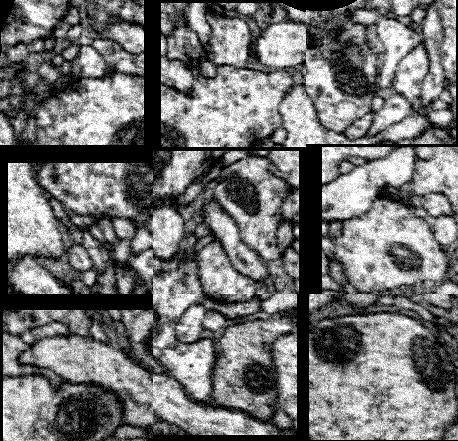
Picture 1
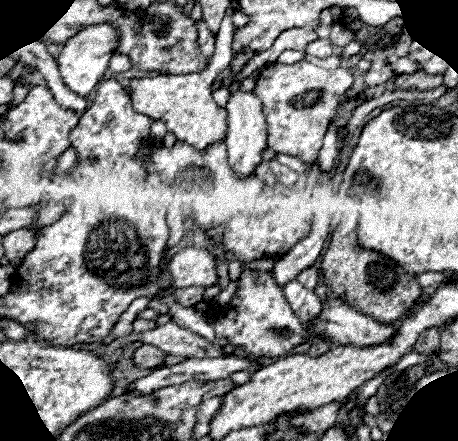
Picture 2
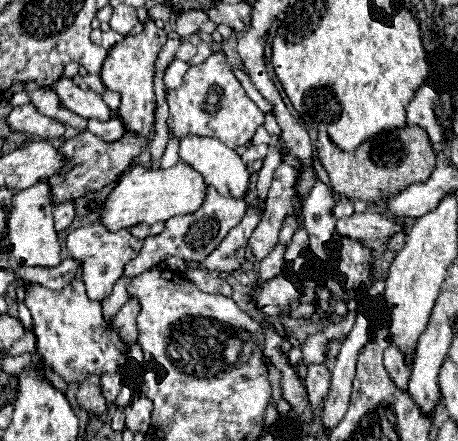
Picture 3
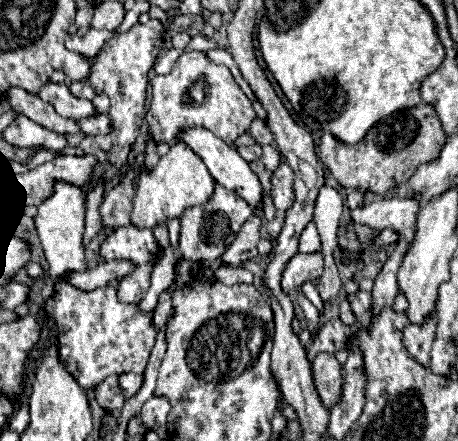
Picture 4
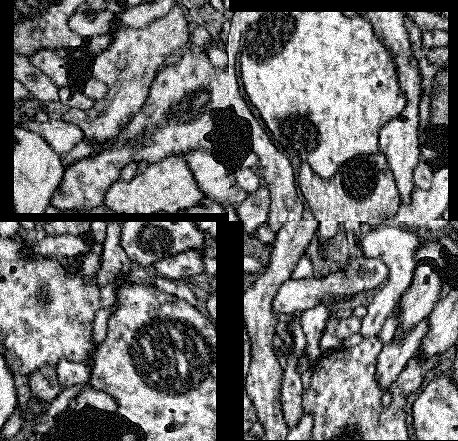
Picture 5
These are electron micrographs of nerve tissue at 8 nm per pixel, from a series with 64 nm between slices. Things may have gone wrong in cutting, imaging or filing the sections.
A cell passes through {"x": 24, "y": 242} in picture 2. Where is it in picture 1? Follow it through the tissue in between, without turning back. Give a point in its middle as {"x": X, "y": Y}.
{"x": 88, "y": 63}

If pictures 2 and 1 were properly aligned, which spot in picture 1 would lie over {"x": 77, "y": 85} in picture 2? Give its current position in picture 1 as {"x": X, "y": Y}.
{"x": 269, "y": 53}

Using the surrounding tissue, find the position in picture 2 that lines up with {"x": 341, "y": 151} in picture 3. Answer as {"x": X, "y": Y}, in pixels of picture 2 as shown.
{"x": 354, "y": 241}

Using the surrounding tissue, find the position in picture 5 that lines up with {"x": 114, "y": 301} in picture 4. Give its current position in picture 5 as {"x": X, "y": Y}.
{"x": 52, "y": 278}

